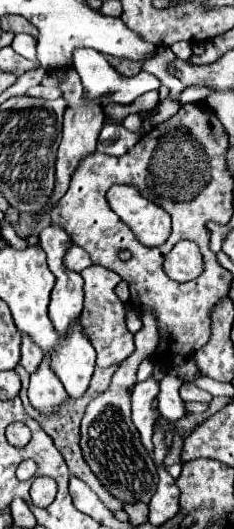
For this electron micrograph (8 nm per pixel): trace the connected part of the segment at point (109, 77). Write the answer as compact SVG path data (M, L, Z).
M80 48L74 52L74 68L84 78L84 90L90 100L108 95L110 102L130 104L138 96L158 90L160 80L148 72L138 72L132 78L122 78L100 52L90 48Z

